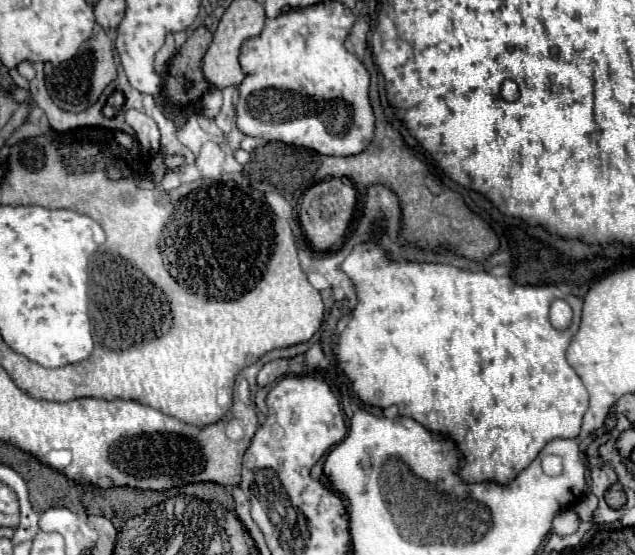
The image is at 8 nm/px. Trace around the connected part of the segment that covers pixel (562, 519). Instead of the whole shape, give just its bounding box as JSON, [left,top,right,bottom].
[551,509,579,535]

